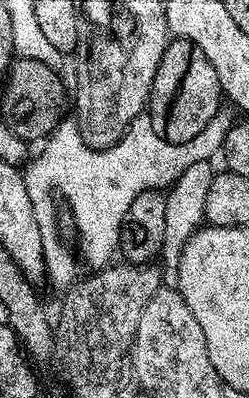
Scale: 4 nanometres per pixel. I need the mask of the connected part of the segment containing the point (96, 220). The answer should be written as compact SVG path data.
M228 111L218 112L207 126L203 126L200 134L195 134L191 142L186 144L168 144L160 131L148 120L148 115L136 116L126 132L121 135L121 139L114 140L108 148L93 148L81 136L81 127L76 119L62 118L57 123L57 129L44 141L41 153L30 162L24 165L23 175L27 186L27 195L31 197L31 206L35 210L35 218L41 227L41 237L43 238L43 250L45 251L45 275L48 283L65 290L78 279L77 260L69 253L67 245L61 241L61 236L57 233L57 224L53 219L57 216L57 208L53 205L53 192L62 192L65 200L69 203L69 208L73 211L73 220L77 223L77 236L81 239L81 252L85 255L85 260L93 270L100 270L114 259L121 243L121 223L125 221L127 206L139 194L143 194L148 188L158 190L168 189L168 184L174 184L173 188L166 193L165 201L167 207L164 210L164 238L167 242L184 242L197 231L204 223L205 204L208 187L211 186L215 175L215 168L205 160L209 160L213 155L220 153L225 146L225 135L231 123Z

